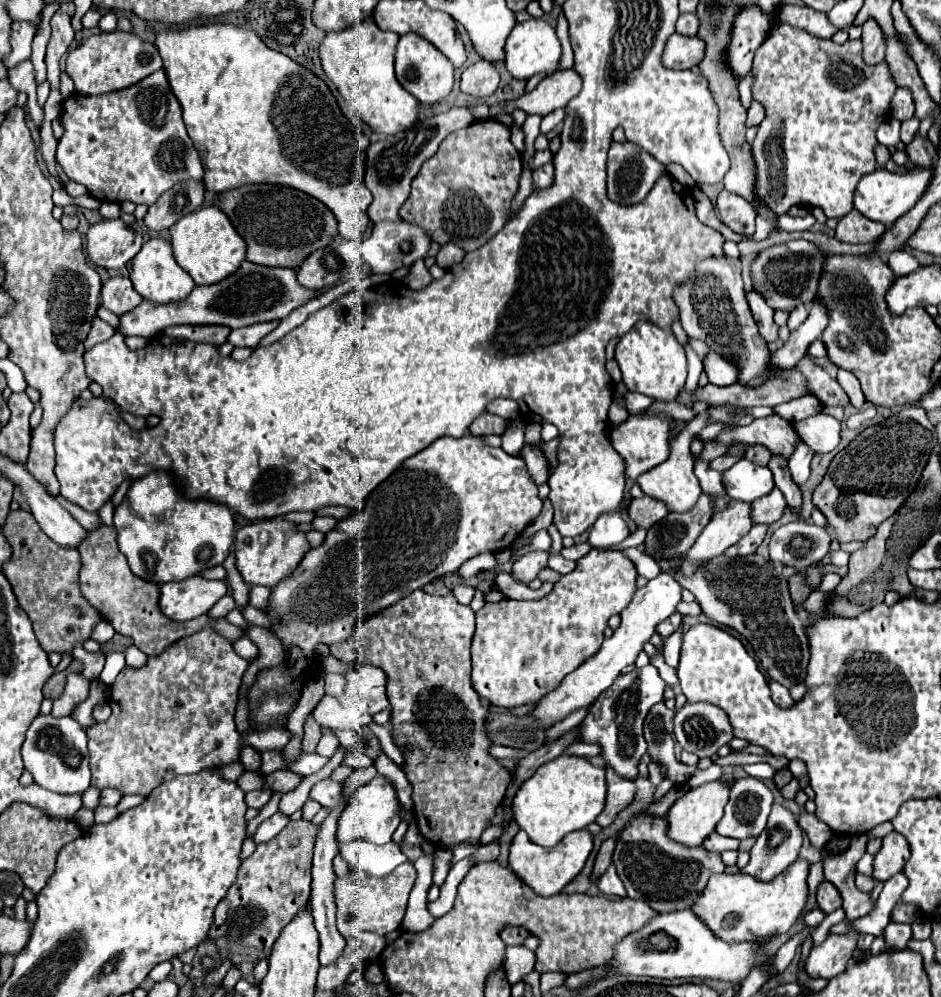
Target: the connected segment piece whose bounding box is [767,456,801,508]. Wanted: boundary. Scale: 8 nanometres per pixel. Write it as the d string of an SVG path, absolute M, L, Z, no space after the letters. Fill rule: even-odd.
M771 456L767 466L771 468L771 472L775 476L775 484L783 492L787 504L793 506L793 508L799 508L801 492L799 492L799 486L791 480L791 472L787 468L787 460L783 460L783 456Z

